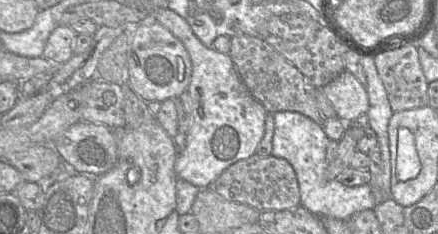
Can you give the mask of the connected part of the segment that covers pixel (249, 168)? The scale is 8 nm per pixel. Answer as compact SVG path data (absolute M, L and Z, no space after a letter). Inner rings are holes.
M252 155L225 169L208 187L232 202L249 205L259 211L286 210L300 204L299 184L291 164L272 155L261 158Z

